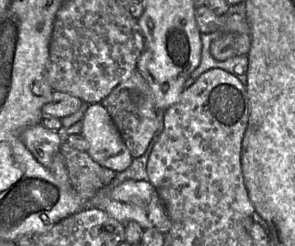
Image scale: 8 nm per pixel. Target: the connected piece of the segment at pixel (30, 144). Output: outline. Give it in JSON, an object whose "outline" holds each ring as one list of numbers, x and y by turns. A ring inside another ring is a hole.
{"outline":[[37,123,22,132,21,140,35,159,49,169,54,155,60,151,63,136,62,131,52,131]]}

